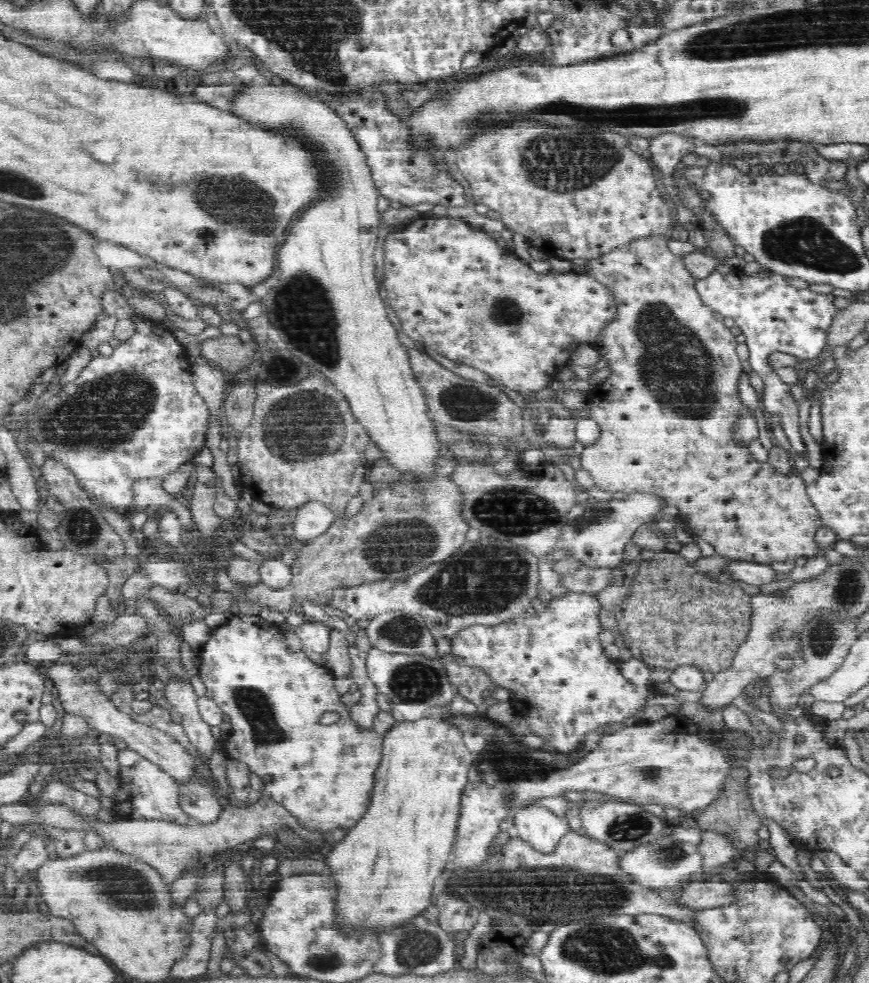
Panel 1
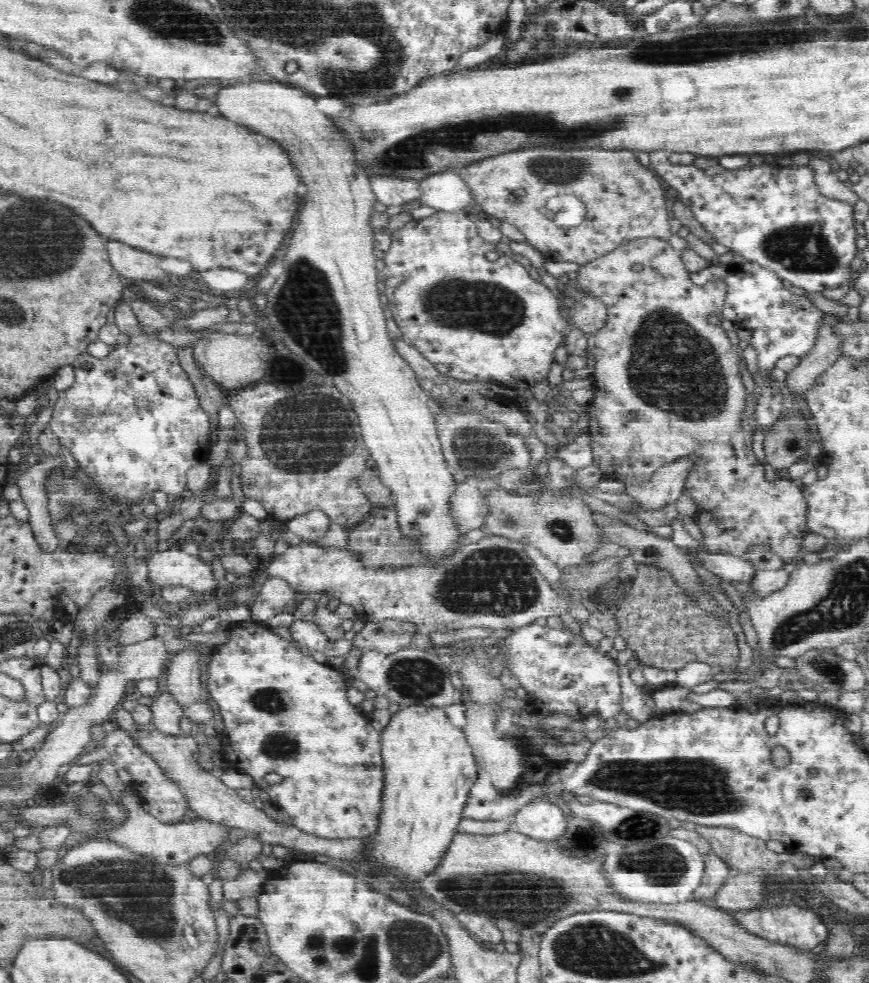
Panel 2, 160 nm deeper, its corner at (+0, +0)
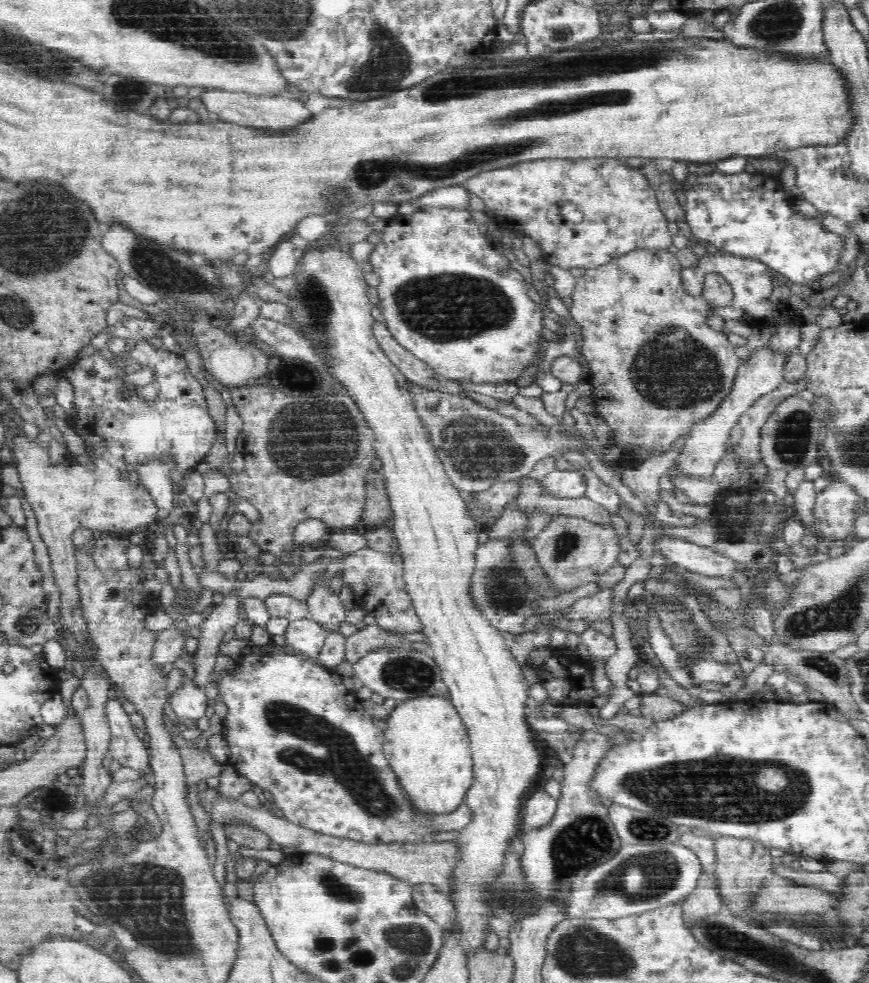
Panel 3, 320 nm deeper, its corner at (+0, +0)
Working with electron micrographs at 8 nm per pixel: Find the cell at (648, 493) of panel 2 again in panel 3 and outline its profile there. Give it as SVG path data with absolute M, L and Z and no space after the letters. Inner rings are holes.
M764 346L756 350L747 361L740 363L737 378L729 397L721 402L718 410L712 416L692 427L690 438L686 439L684 448L682 448L682 452L676 458L676 464L672 468L677 468L678 471L688 476L706 480L712 478L714 468L725 452L731 430L736 426L738 419L758 398L781 386L784 380L784 364L791 353L774 353L770 347Z

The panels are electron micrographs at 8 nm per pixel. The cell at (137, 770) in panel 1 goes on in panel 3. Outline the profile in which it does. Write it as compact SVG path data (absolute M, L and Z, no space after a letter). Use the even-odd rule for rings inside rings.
M110 696L105 704L105 714L111 731L109 752L113 760L122 767L133 768L144 773L150 767L149 751L138 738L122 703Z

